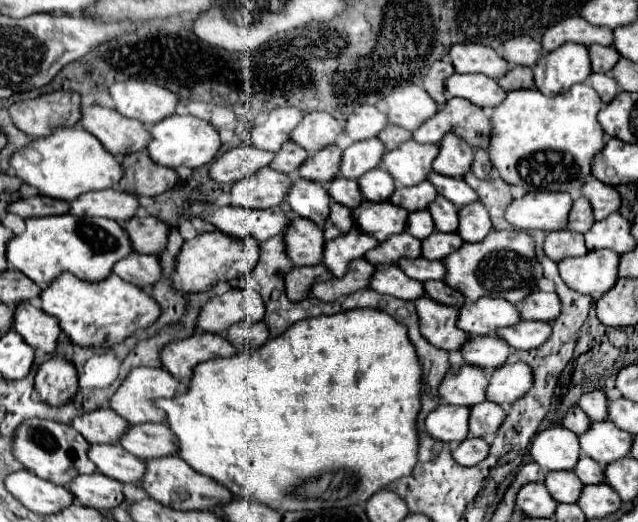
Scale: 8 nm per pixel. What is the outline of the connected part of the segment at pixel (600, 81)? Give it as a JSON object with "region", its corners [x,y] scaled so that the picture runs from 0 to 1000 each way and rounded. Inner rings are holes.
{"region":[[[926,142],[923,146],[923,153],[920,153],[933,172],[936,172],[936,180],[942,184],[942,192],[948,195],[948,199],[955,199],[967,180],[970,180],[970,165],[967,165],[967,157],[961,153],[961,146],[958,142]]]}

